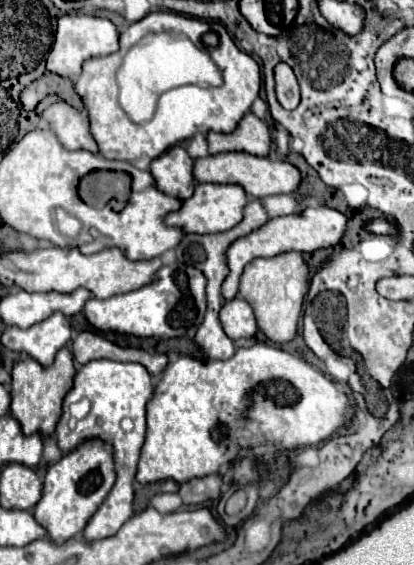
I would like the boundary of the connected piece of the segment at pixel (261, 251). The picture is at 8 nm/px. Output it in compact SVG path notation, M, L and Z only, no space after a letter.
M306 207L300 213L288 215L288 217L274 217L260 229L252 231L250 235L244 235L236 239L228 251L226 251L226 265L230 269L226 281L222 283L222 295L224 299L234 299L238 293L238 281L244 271L244 267L258 257L274 257L286 251L298 251L298 253L312 253L316 249L334 247L340 243L342 235L346 231L346 217L330 207Z

